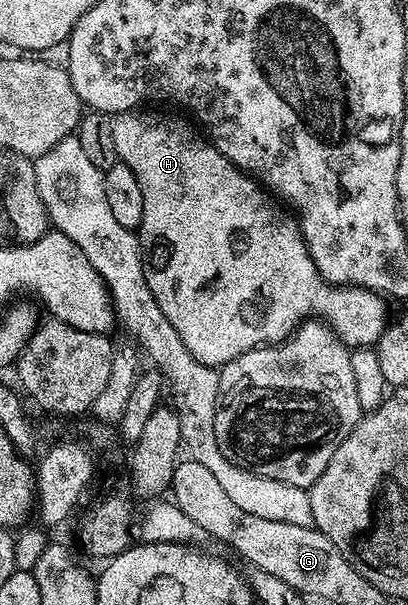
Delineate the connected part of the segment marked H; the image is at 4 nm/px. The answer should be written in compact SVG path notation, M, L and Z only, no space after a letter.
M126 110L125 113L116 115L113 119L113 134L117 161L127 164L127 168L135 172L135 180L139 180L139 189L143 191L143 220L139 227L143 276L147 276L147 288L151 288L151 296L155 296L160 310L163 311L163 316L171 320L175 332L179 332L183 344L187 344L187 352L191 352L191 356L195 356L199 364L220 368L231 360L243 356L248 350L255 349L256 346L271 346L283 342L302 322L313 315L324 316L328 319L337 339L350 348L369 348L380 340L391 318L391 313L389 314L388 308L385 307L386 299L382 295L358 286L332 286L326 282L315 268L315 260L311 260L311 252L301 234L296 217L284 205L274 201L270 191L266 190L256 178L240 170L235 164L231 164L231 160L227 160L223 152L216 150L212 142L202 137L196 125L188 126L181 118L164 118L161 114L141 113L145 112Z

